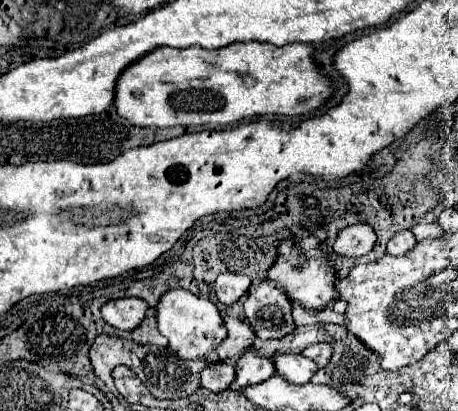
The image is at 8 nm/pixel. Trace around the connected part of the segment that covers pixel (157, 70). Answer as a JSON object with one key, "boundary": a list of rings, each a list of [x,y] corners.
{"boundary":[[[233,42],[219,50],[205,48],[155,48],[131,62],[115,82],[113,106],[117,114],[135,126],[225,126],[259,114],[299,116],[319,108],[333,94],[331,82],[313,62],[309,44],[275,46],[269,42]]]}

